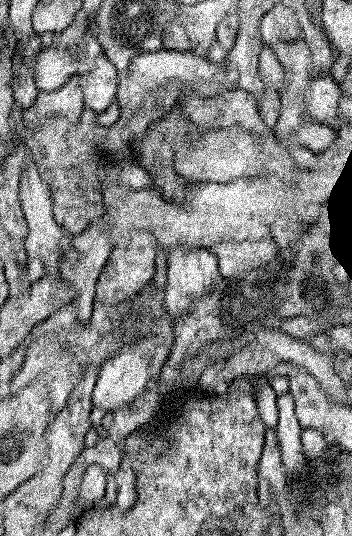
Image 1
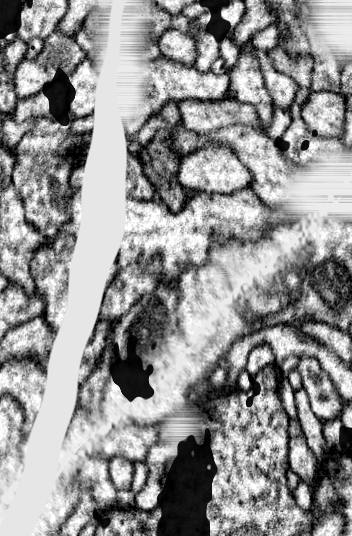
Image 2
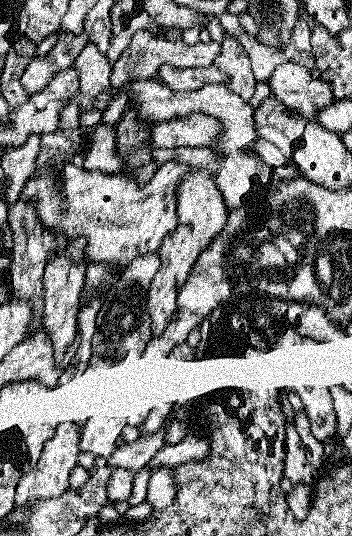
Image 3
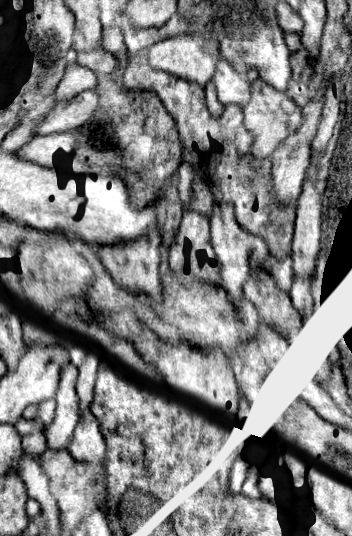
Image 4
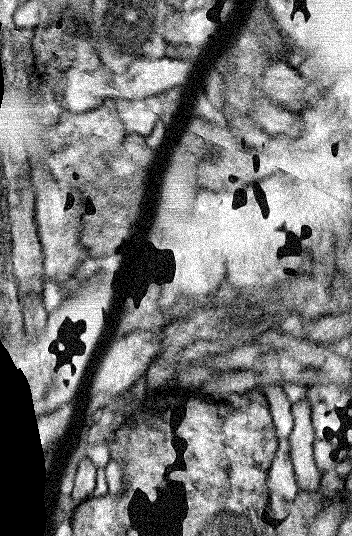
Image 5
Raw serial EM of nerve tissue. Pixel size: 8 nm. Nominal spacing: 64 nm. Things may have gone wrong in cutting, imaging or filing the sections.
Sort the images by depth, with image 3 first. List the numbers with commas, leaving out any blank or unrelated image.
3, 2, 1, 5, 4

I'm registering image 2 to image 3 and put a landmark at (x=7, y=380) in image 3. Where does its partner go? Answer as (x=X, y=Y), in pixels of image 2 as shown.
(x=1, y=367)

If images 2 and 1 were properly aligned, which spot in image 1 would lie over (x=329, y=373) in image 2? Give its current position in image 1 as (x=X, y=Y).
(x=317, y=381)

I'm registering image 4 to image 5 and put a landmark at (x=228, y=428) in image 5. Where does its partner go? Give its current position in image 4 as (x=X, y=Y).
(x=137, y=397)

